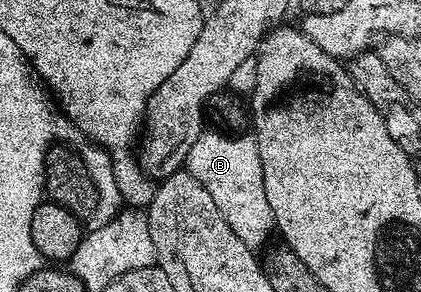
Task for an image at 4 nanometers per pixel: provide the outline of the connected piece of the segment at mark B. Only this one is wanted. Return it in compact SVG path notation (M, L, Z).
M205 131L199 136L197 143L189 147L189 155L185 162L186 172L191 173L193 179L197 179L197 183L201 183L205 191L209 191L209 195L213 195L213 203L217 203L217 211L221 211L225 223L233 227L233 235L237 235L237 239L241 239L241 243L245 243L251 249L262 250L262 245L270 239L271 233L273 237L276 228L269 199L265 199L265 179L261 171L261 155L257 143L251 135L224 135L219 131L214 132Z

